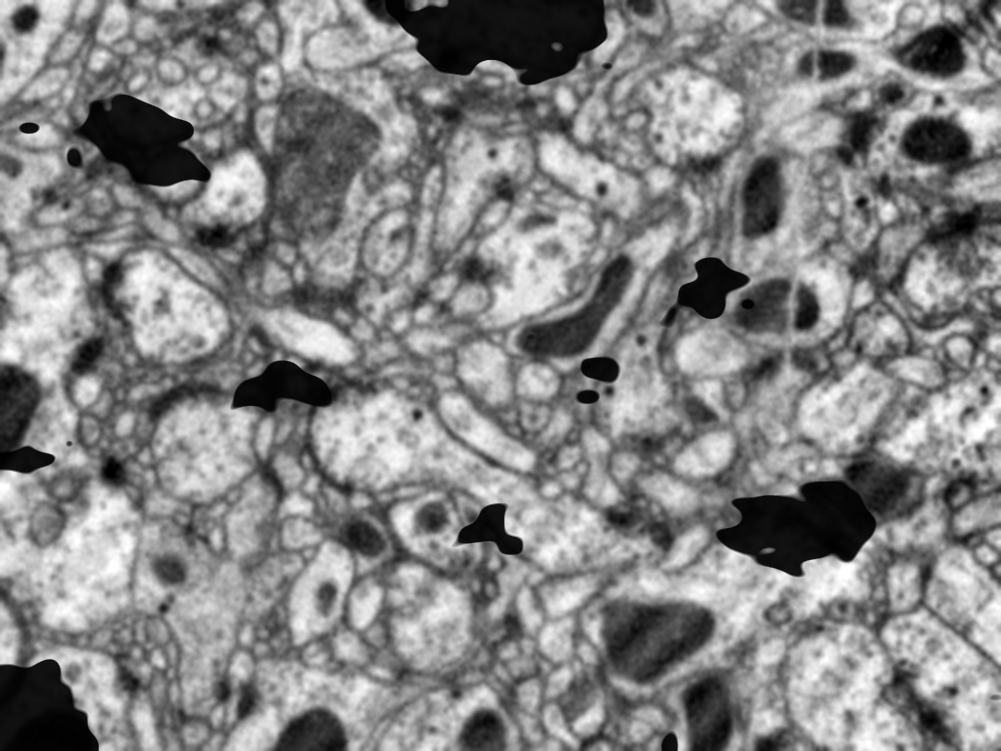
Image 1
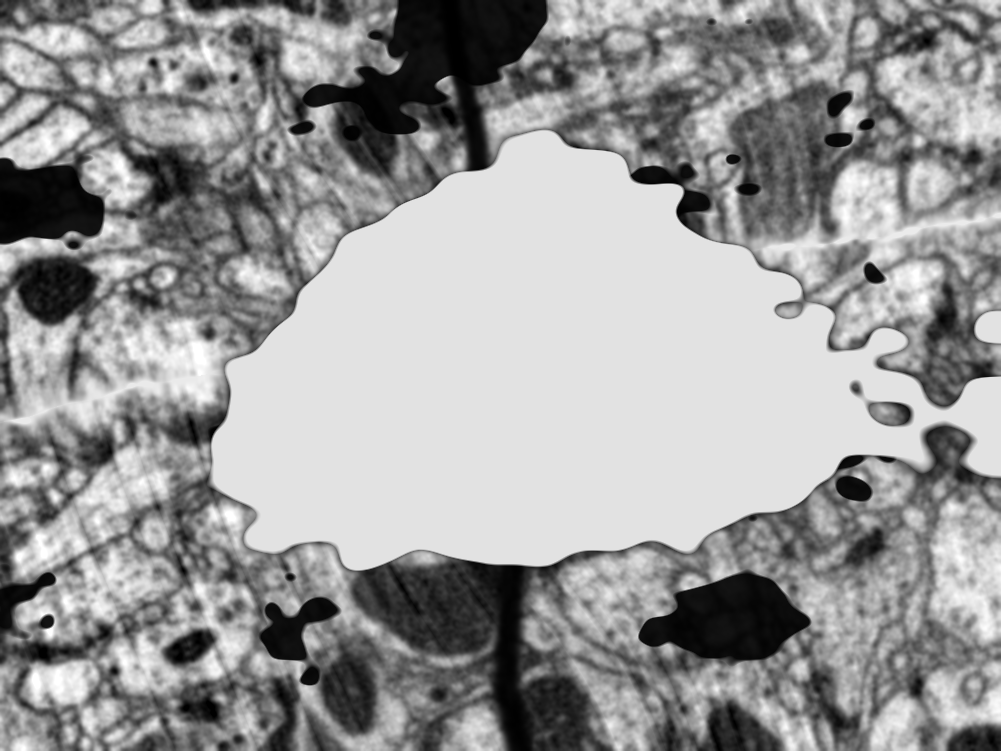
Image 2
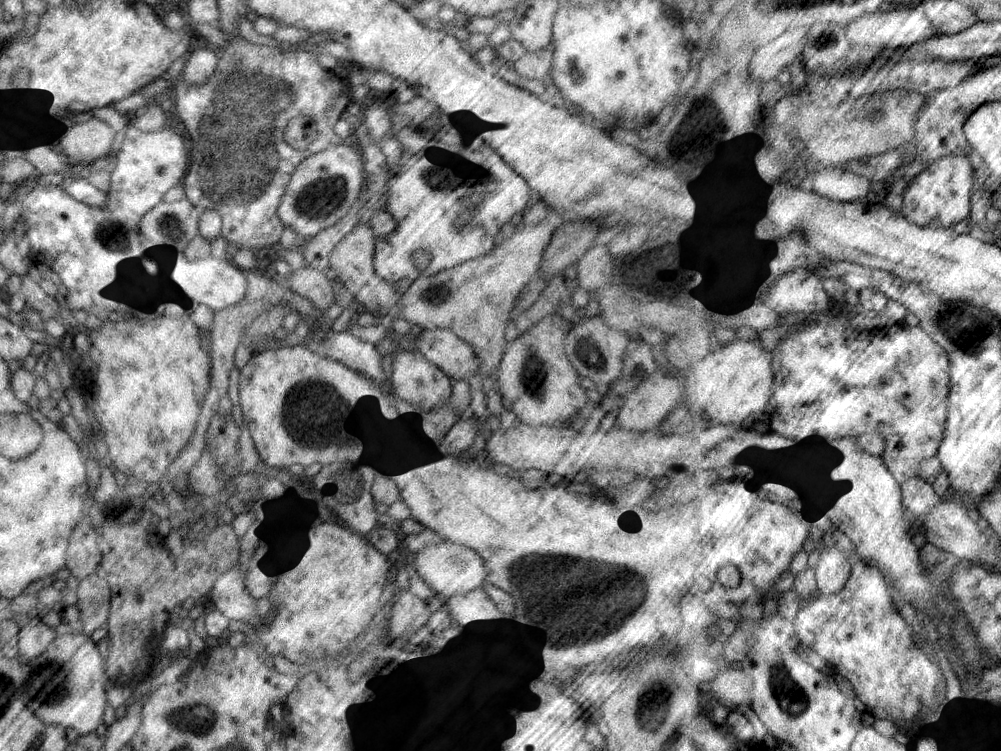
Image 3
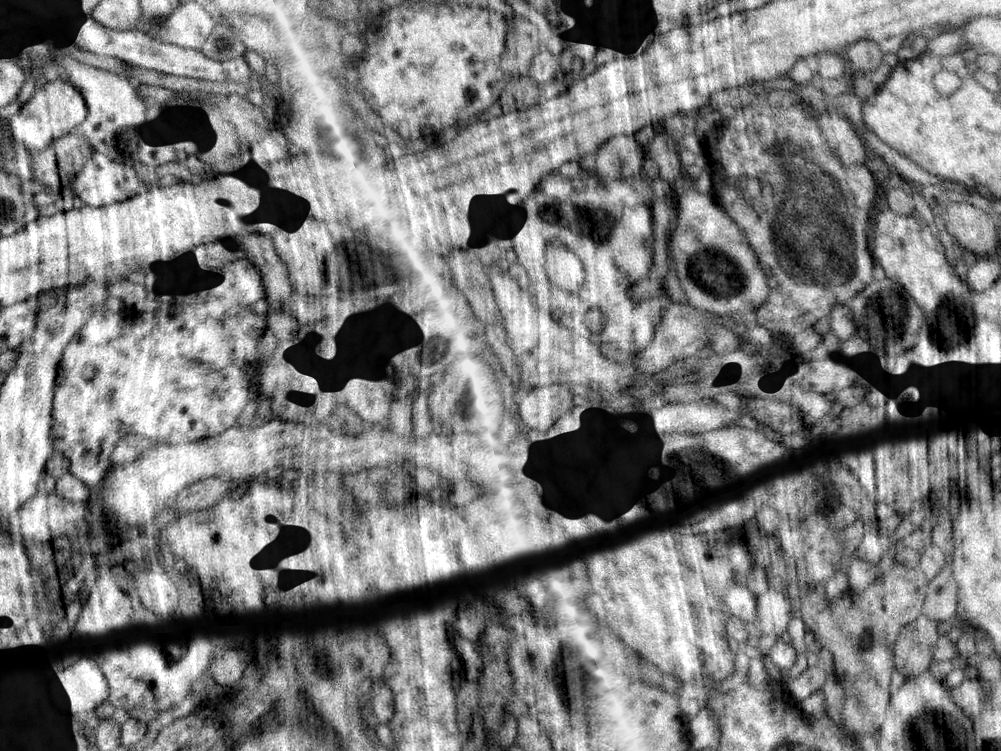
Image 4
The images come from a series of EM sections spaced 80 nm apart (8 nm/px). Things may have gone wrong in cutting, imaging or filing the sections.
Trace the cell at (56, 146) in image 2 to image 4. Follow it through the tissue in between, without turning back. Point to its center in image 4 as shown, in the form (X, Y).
(56, 109)

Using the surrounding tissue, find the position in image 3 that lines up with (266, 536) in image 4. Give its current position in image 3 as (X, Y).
(734, 527)

